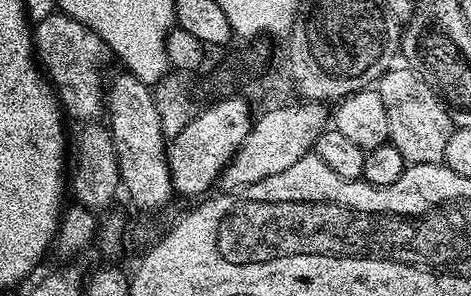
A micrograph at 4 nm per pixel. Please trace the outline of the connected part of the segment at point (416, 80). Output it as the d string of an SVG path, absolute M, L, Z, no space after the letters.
M410 68L402 69L386 70L377 83L385 112L389 116L389 141L410 165L438 166L445 156L445 144L448 143L453 129L451 113L447 111L447 106L437 96L437 92L429 88L429 84L419 73Z

